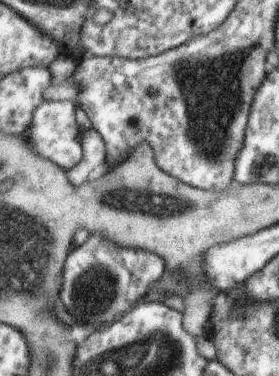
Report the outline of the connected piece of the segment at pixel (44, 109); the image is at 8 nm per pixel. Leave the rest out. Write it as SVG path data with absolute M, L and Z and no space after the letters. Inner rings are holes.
M69 100L42 101L32 115L32 121L22 132L27 141L32 143L31 149L41 158L54 162L60 172L74 167L81 160L81 133L74 120L75 103Z

